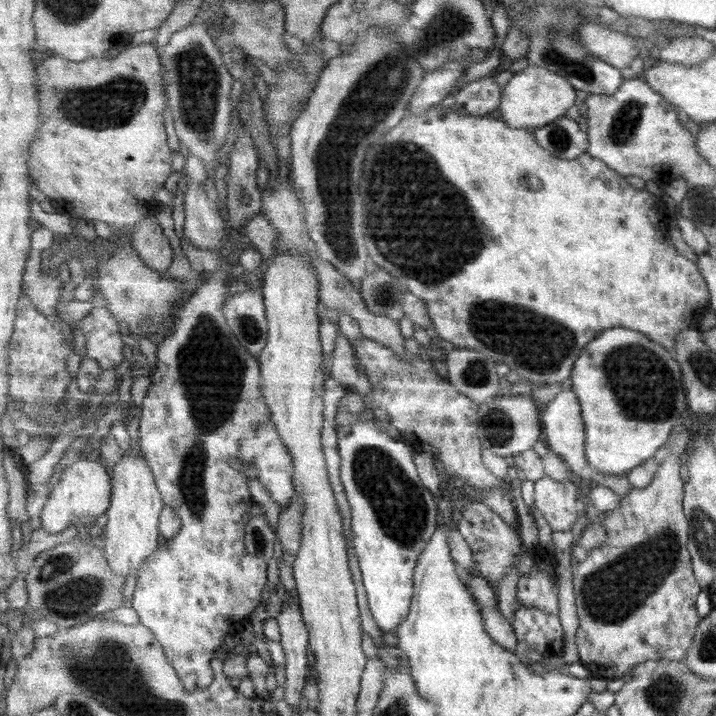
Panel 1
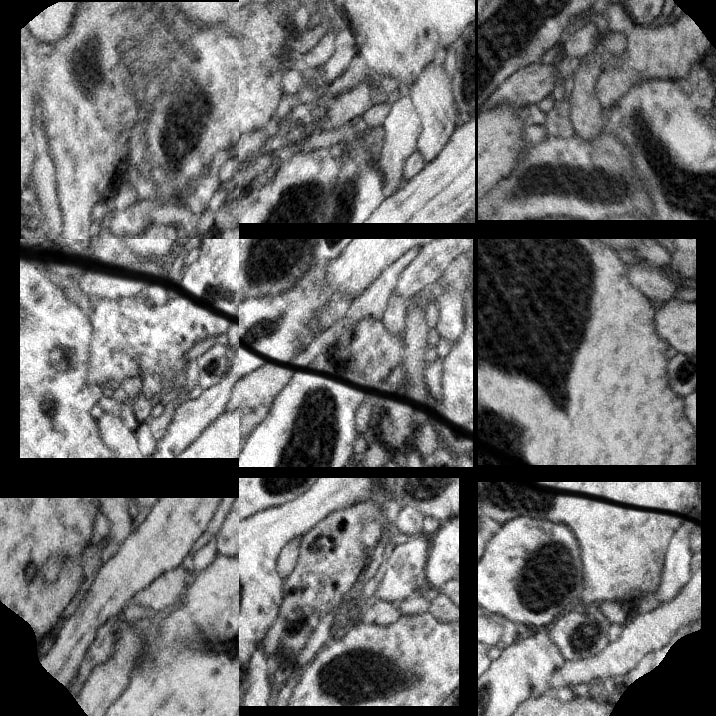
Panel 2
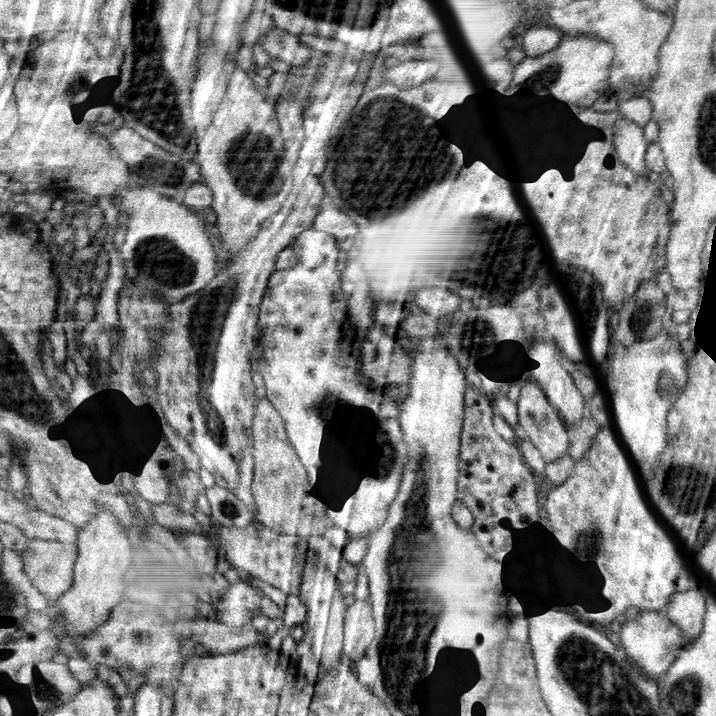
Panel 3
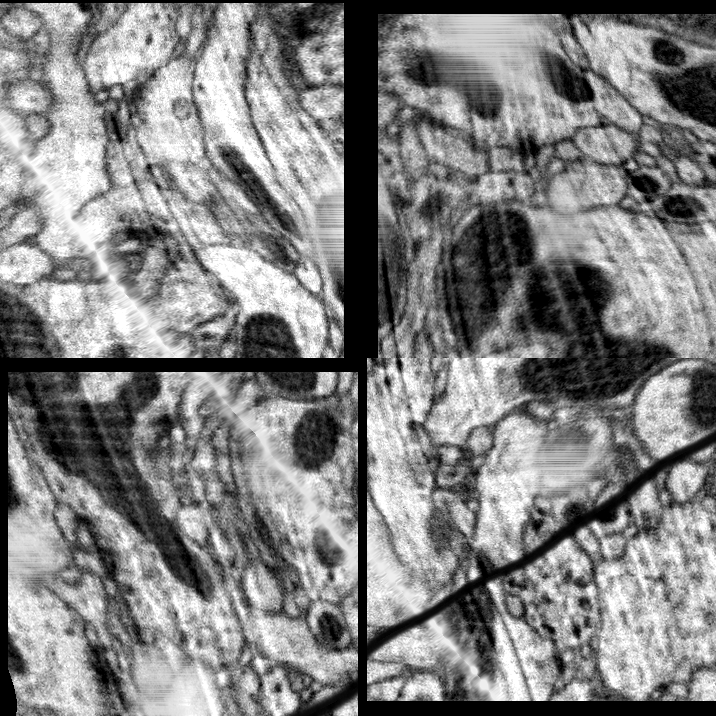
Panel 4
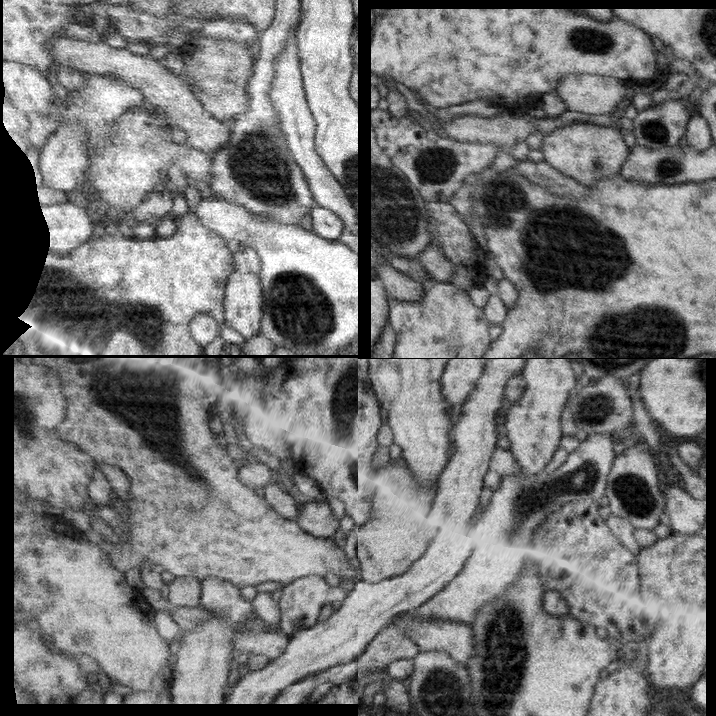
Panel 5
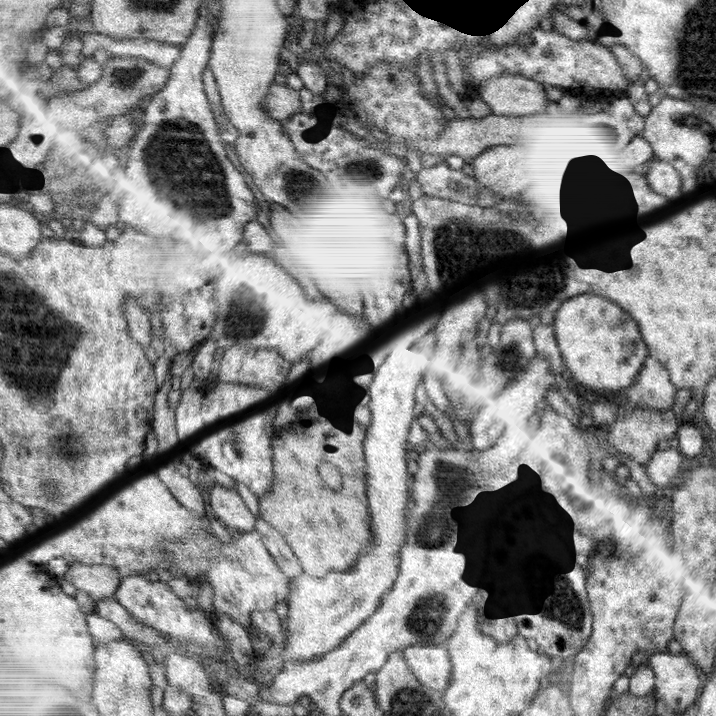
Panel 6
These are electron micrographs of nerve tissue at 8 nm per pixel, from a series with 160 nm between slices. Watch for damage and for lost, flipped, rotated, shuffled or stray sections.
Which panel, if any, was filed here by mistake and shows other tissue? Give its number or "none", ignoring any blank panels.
none

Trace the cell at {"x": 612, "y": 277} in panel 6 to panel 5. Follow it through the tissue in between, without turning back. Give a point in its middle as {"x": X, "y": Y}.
{"x": 646, "y": 279}

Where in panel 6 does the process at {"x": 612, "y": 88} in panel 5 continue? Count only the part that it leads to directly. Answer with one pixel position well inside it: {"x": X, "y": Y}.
{"x": 511, "y": 95}

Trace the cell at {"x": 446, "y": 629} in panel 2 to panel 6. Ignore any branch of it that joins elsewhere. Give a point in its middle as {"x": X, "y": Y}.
{"x": 635, "y": 605}

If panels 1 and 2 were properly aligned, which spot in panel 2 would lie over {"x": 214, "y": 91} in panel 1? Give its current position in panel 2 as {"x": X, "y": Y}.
{"x": 522, "y": 43}

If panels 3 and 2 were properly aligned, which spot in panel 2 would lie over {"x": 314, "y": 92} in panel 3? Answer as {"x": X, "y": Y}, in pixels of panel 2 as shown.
{"x": 569, "y": 187}

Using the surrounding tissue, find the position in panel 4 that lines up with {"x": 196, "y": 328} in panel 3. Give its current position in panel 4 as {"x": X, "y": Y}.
{"x": 307, "y": 430}

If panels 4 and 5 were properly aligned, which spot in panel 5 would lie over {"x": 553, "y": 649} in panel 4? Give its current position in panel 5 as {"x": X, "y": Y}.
{"x": 596, "y": 634}

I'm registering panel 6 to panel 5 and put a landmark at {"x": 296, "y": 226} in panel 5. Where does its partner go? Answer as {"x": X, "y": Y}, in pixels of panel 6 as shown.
{"x": 223, "y": 238}

